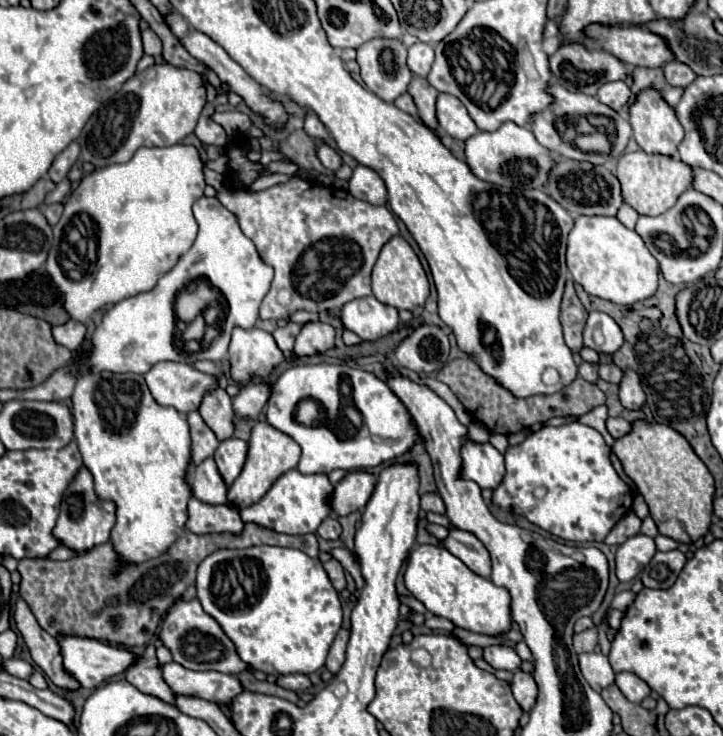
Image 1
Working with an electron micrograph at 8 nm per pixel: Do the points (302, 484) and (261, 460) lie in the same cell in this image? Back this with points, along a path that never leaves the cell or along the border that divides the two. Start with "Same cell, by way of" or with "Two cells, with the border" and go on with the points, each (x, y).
Two cells, with the border (239, 510), (258, 503), (283, 473), (297, 468)

